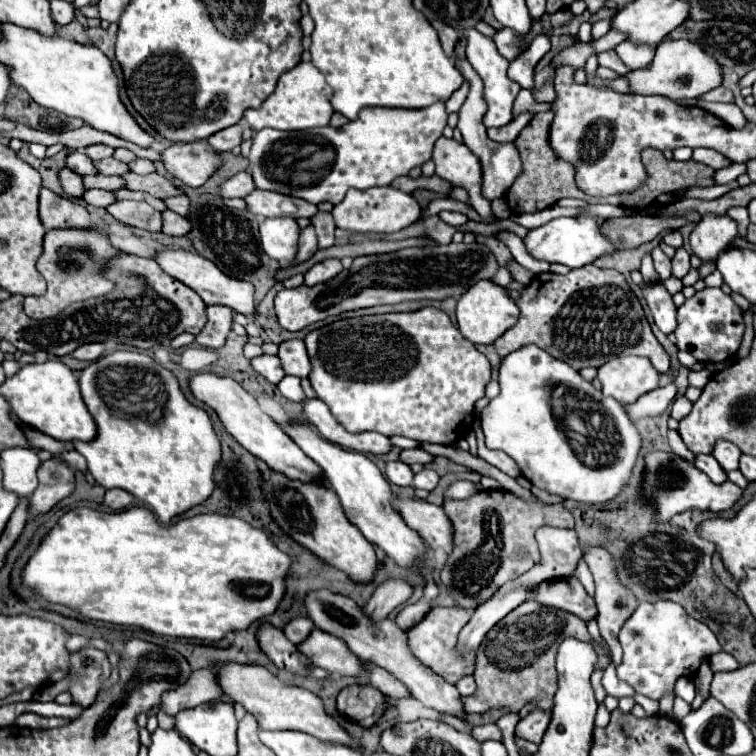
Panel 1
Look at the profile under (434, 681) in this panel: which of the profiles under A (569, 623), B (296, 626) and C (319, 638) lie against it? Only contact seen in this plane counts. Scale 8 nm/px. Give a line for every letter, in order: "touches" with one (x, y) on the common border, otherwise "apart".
A: touches (462, 704)
B: touches (312, 620)
C: touches (340, 639)

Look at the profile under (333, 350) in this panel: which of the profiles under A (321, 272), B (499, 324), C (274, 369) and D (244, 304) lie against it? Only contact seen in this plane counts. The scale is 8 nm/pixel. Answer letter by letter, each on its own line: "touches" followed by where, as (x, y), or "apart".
A: apart
B: touches (464, 337)
C: apart
D: apart

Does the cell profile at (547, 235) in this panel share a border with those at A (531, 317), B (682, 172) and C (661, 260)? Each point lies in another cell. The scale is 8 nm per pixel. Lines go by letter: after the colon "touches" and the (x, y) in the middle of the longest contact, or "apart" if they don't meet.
A: touches (581, 266)
B: touches (614, 204)
C: apart

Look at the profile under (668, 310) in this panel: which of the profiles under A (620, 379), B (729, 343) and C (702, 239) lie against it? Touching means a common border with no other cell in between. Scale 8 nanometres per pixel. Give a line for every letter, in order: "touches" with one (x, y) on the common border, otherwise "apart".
A: apart
B: touches (676, 320)
C: apart

